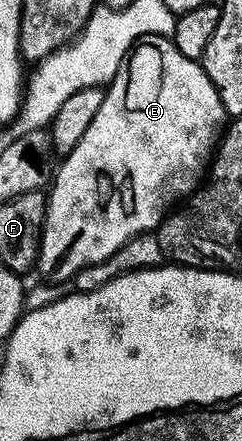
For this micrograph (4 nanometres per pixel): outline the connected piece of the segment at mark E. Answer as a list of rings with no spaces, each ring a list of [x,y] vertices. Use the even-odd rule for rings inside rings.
[[[145,35],[138,39],[133,50],[129,52],[121,70],[118,71],[113,82],[108,84],[103,97],[103,105],[99,105],[99,113],[95,113],[91,125],[87,125],[83,137],[79,137],[75,149],[71,149],[71,153],[60,160],[61,168],[58,171],[56,168],[55,174],[52,176],[51,186],[48,188],[45,200],[45,220],[41,226],[41,244],[39,245],[39,253],[35,264],[36,270],[38,272],[41,270],[45,274],[42,276],[47,277],[50,283],[69,283],[73,275],[79,273],[85,267],[107,261],[107,257],[111,257],[111,253],[115,253],[115,249],[119,249],[119,245],[131,241],[131,237],[152,232],[160,227],[161,220],[165,218],[170,210],[169,203],[175,202],[176,199],[182,198],[181,200],[184,200],[198,190],[199,184],[202,182],[203,176],[206,174],[217,150],[226,123],[225,106],[222,105],[215,85],[207,77],[205,68],[201,66],[198,60],[183,57],[183,53],[179,53],[179,49],[174,45],[172,38],[164,35]]]

